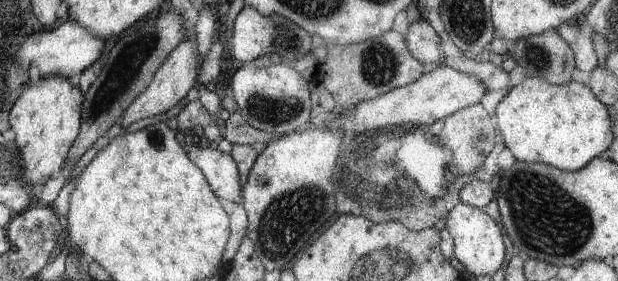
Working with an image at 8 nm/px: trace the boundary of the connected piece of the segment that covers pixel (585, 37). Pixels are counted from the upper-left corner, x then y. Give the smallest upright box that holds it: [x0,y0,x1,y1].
[556,21,597,72]

